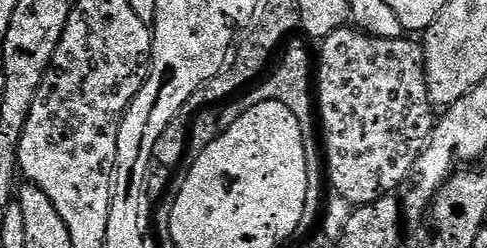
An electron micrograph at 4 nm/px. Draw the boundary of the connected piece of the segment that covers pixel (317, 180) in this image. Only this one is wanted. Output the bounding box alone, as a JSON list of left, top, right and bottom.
[250,37,325,228]

